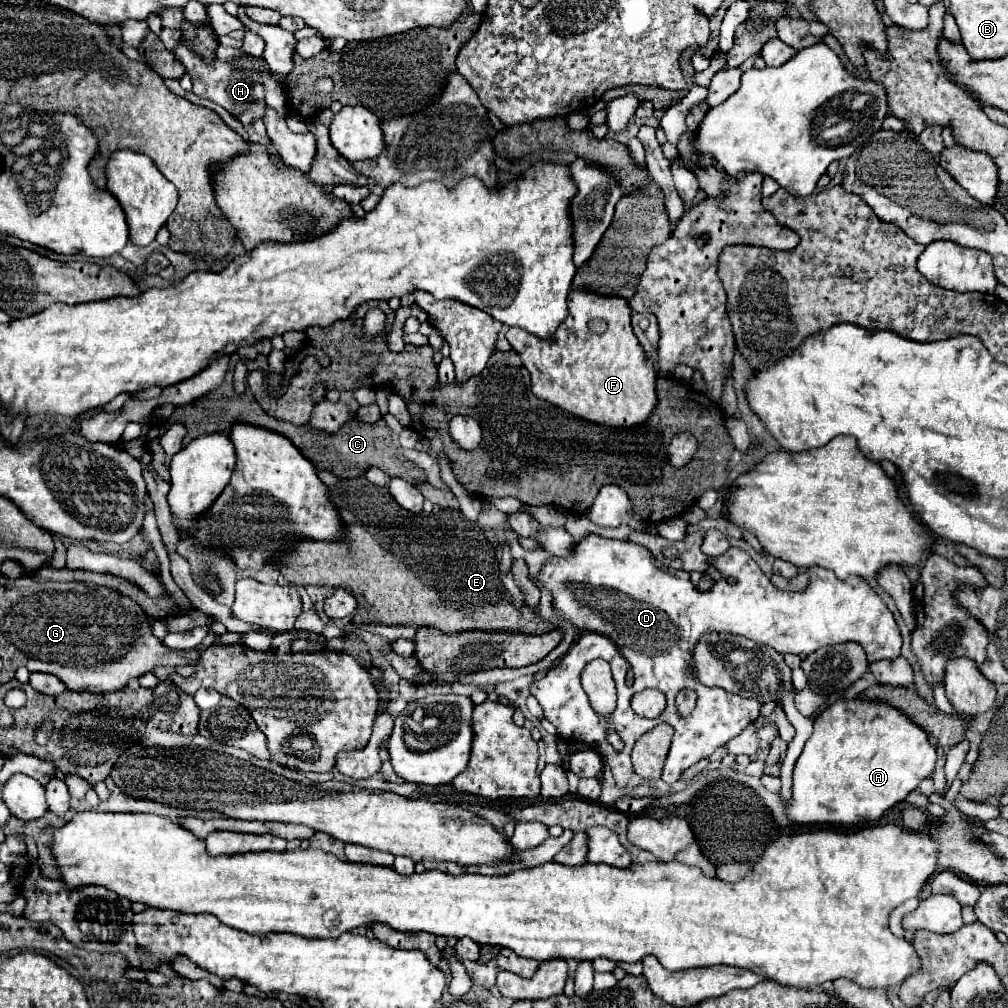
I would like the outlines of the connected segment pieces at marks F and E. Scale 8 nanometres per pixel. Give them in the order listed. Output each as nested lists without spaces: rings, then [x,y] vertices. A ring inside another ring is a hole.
[[[569,294],[567,298],[569,316],[557,328],[553,340],[539,340],[537,336],[509,328],[507,340],[513,350],[521,356],[525,368],[531,374],[531,390],[537,398],[547,400],[579,418],[609,428],[635,428],[643,424],[657,408],[657,372],[653,360],[645,356],[639,340],[631,330],[631,306],[625,298],[593,298],[593,294]]]
[[[365,476],[351,478],[351,480],[341,480],[337,486],[329,486],[329,490],[331,490],[331,498],[333,498],[337,510],[341,510],[341,518],[345,520],[351,544],[345,544],[345,542],[301,542],[301,544],[293,546],[293,550],[289,550],[289,554],[283,556],[283,562],[273,562],[279,568],[279,572],[291,584],[295,584],[295,586],[309,586],[309,584],[311,586],[331,586],[331,588],[339,588],[339,590],[349,592],[357,600],[357,612],[355,612],[355,618],[353,618],[355,624],[379,624],[379,626],[385,624],[385,626],[415,626],[415,628],[419,628],[419,626],[433,626],[437,630],[443,630],[445,634],[457,634],[457,632],[465,632],[465,630],[489,630],[489,632],[491,630],[505,630],[505,632],[545,634],[545,632],[551,630],[549,622],[541,620],[535,610],[531,610],[527,606],[523,610],[515,610],[513,608],[509,592],[505,590],[505,586],[497,578],[497,574],[499,574],[499,558],[495,556],[493,546],[485,538],[485,534],[479,528],[479,524],[469,520],[467,516],[463,516],[463,512],[459,508],[445,508],[439,514],[419,512],[419,514],[409,516],[411,512],[403,510],[397,502],[393,502],[393,496],[389,494],[387,486],[375,486]]]

